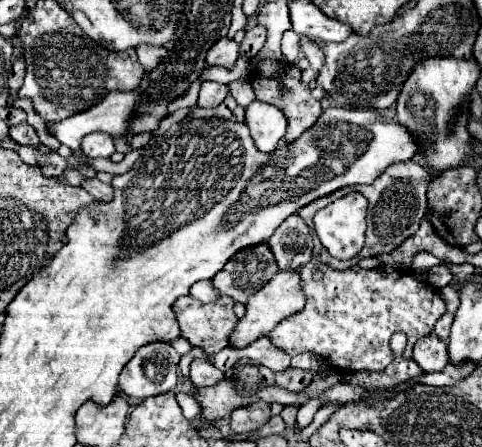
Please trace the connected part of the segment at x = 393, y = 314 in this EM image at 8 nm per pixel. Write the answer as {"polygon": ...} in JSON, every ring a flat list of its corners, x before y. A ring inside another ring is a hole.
{"polygon":[[311,259,299,269,299,277,307,299,305,309,283,319,271,331,271,341,291,357,311,351,323,357,331,367,353,373,383,371,389,363,393,363,395,353,389,347,389,339,397,331,407,335,403,357,411,359,415,341,429,335,433,331,433,323,445,313,445,303,437,289,429,281,415,277,411,271,399,271,393,267,349,267,339,271],[313,269,325,271,325,277,321,281,313,281]]}

